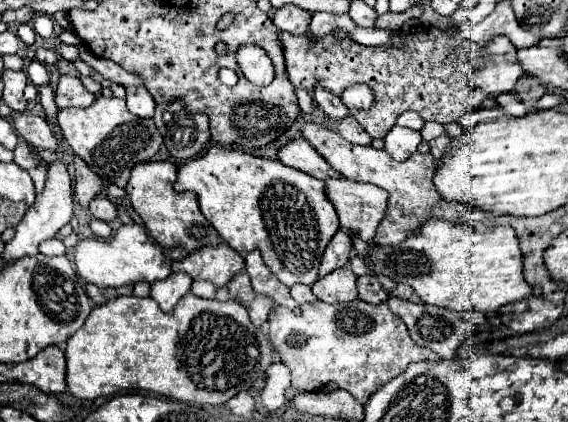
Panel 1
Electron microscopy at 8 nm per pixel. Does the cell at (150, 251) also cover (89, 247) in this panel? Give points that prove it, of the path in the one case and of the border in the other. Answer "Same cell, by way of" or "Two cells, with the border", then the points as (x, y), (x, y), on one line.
Same cell, by way of (120, 256)

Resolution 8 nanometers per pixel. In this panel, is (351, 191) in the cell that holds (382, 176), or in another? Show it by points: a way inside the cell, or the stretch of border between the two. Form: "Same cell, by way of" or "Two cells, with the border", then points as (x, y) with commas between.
Two cells, with the border (341, 177), (349, 178), (354, 182), (375, 184), (386, 190), (389, 194), (387, 212), (380, 224), (378, 224), (373, 245)

